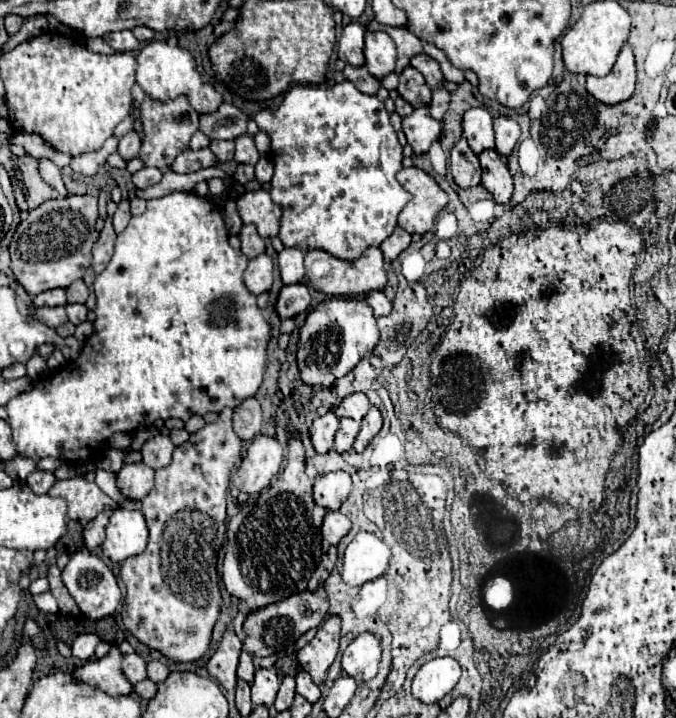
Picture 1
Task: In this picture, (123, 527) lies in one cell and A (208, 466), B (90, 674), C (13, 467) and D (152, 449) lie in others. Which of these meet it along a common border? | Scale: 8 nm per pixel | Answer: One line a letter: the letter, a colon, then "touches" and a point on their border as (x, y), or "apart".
A: touches (147, 538)
B: apart
C: apart
D: apart

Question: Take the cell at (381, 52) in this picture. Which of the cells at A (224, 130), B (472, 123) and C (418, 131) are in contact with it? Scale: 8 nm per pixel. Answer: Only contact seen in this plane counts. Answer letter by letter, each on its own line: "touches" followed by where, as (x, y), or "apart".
A: apart
B: apart
C: apart

